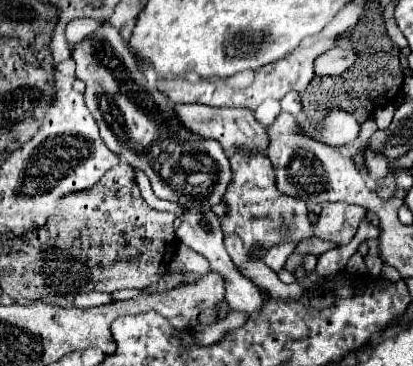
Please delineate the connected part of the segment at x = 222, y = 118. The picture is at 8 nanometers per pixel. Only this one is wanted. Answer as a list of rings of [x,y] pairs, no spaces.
[[[183,104],[183,106],[175,106],[173,110],[177,112],[177,116],[181,118],[185,128],[189,128],[191,132],[195,132],[203,138],[219,140],[223,148],[239,146],[239,148],[243,148],[245,154],[249,154],[253,148],[259,148],[259,152],[263,154],[267,148],[265,126],[261,126],[253,118],[253,112],[247,108],[213,108],[213,106],[201,106],[201,104]]]

